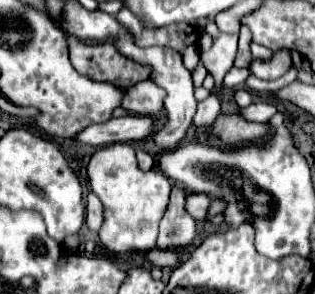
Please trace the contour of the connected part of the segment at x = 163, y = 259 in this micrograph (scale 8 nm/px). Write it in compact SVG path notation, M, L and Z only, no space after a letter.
M151 249L151 251L147 253L147 257L149 257L149 261L151 261L153 265L157 265L157 267L177 267L179 261L181 261L181 257L183 257L183 253L181 253L181 251Z

